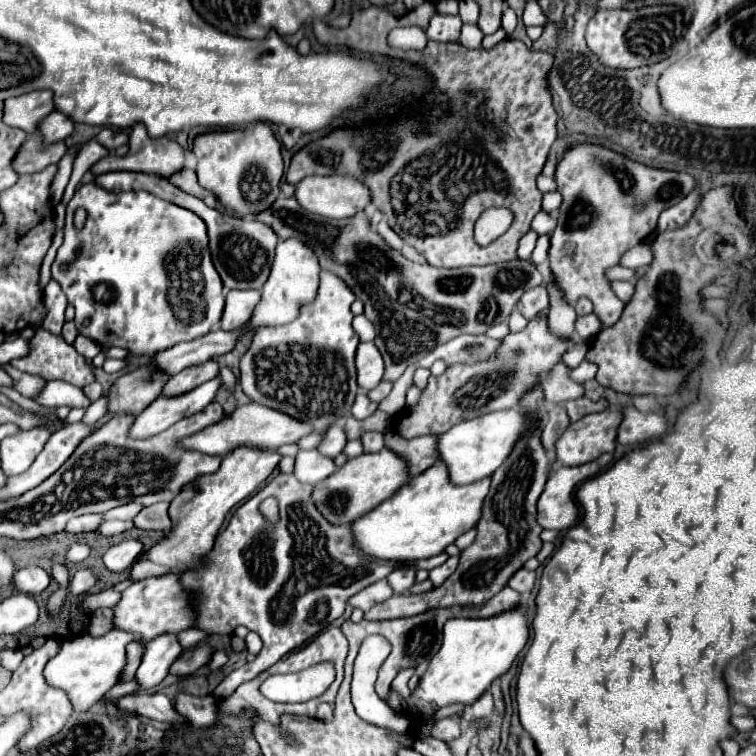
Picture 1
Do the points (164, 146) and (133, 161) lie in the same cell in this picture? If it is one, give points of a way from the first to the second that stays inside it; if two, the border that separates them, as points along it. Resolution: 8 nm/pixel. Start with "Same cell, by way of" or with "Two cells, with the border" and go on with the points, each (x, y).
Same cell, by way of (152, 166)

